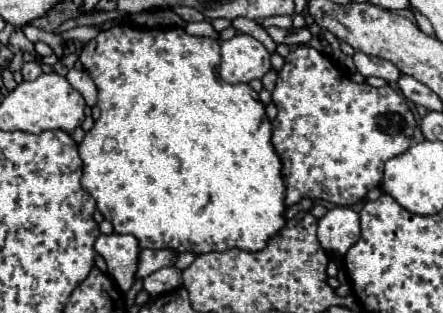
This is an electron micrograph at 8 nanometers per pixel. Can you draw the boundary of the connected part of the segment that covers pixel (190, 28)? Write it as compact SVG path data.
M202 21L202 23L188 23L184 27L184 31L188 35L204 35L204 37L212 37L212 39L218 39L218 33L212 29L212 25L208 21Z

